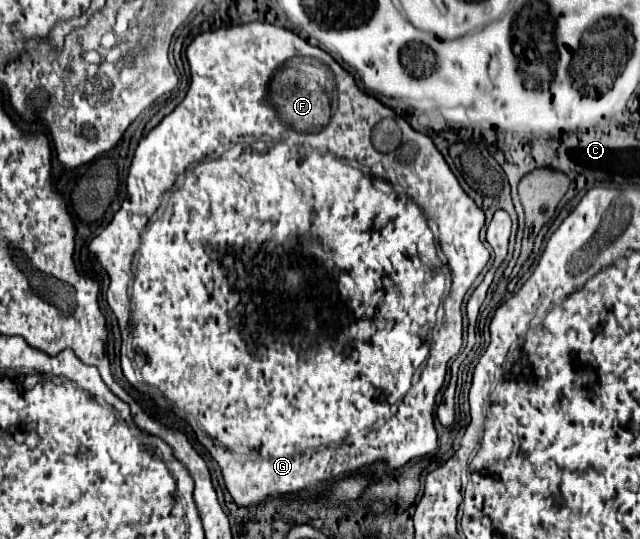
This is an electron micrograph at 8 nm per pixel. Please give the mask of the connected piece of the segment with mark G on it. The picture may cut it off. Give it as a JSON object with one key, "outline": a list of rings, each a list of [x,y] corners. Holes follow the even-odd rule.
{"outline":[[[249,22],[249,24],[239,24],[239,25],[226,25],[226,26],[223,26],[223,27],[221,27],[221,28],[217,28],[217,29],[211,29],[211,30],[208,30],[208,31],[205,31],[205,32],[201,32],[201,33],[199,33],[199,36],[197,36],[197,38],[195,38],[195,40],[193,40],[193,42],[191,42],[191,44],[189,44],[189,46],[187,46],[187,60],[189,60],[189,66],[191,66],[191,84],[189,84],[189,90],[187,90],[187,96],[185,96],[185,100],[183,100],[183,102],[181,102],[181,104],[179,104],[179,106],[177,106],[177,108],[175,108],[175,112],[171,112],[171,114],[169,114],[169,116],[165,116],[165,118],[163,118],[163,120],[161,120],[161,124],[159,124],[159,126],[155,126],[155,128],[153,128],[153,130],[151,130],[151,132],[149,132],[149,134],[147,134],[147,136],[145,136],[145,138],[141,138],[141,142],[139,142],[139,144],[137,144],[137,150],[135,150],[135,156],[133,156],[133,162],[131,162],[131,168],[129,168],[129,176],[127,176],[127,198],[125,198],[125,202],[123,202],[123,204],[121,204],[121,208],[119,208],[119,212],[117,212],[117,214],[115,214],[115,216],[113,216],[113,220],[111,220],[111,224],[109,224],[109,226],[107,226],[107,228],[105,228],[105,230],[103,230],[103,232],[101,232],[101,234],[99,234],[99,236],[97,236],[97,238],[93,238],[93,240],[91,240],[91,244],[89,244],[89,258],[95,258],[95,260],[97,260],[97,262],[99,262],[99,264],[101,264],[101,266],[103,266],[103,270],[105,270],[105,272],[107,272],[107,276],[109,276],[109,288],[107,288],[107,304],[109,304],[109,308],[111,308],[111,310],[113,310],[113,314],[115,314],[115,316],[117,316],[117,322],[119,322],[119,330],[121,330],[121,338],[122,338],[122,345],[121,345],[121,350],[120,350],[120,363],[121,363],[121,368],[122,368],[122,371],[123,371],[123,374],[124,374],[124,376],[125,376],[125,378],[126,378],[126,379],[127,379],[127,380],[128,380],[128,381],[129,381],[129,383],[130,383],[130,384],[131,384],[131,385],[133,385],[133,386],[134,386],[134,387],[135,387],[135,388],[136,388],[136,389],[138,389],[138,390],[139,390],[139,391],[140,391],[140,392],[141,392],[141,393],[142,393],[142,394],[144,394],[144,393],[146,393],[146,385],[147,385],[147,386],[155,386],[155,388],[157,388],[157,390],[159,390],[159,392],[161,392],[161,394],[163,394],[163,396],[164,396],[164,398],[165,398],[165,399],[166,399],[166,400],[171,400],[171,412],[172,412],[172,413],[173,413],[173,415],[174,415],[174,416],[177,416],[177,414],[178,414],[178,416],[180,416],[180,418],[181,418],[181,419],[183,419],[183,420],[185,420],[185,421],[186,421],[186,422],[187,422],[187,423],[188,423],[188,424],[191,424],[191,428],[192,428],[192,430],[193,430],[193,432],[194,432],[194,434],[195,434],[195,436],[196,436],[196,438],[197,438],[197,440],[198,440],[198,442],[199,442],[199,443],[201,443],[201,444],[202,444],[202,445],[203,445],[203,446],[204,446],[204,447],[205,447],[205,448],[206,448],[206,450],[209,450],[209,452],[211,452],[211,456],[213,456],[213,458],[215,458],[215,460],[217,460],[217,462],[219,462],[219,466],[221,466],[221,472],[223,472],[223,478],[225,478],[225,486],[227,486],[227,490],[229,490],[229,494],[231,494],[231,496],[233,496],[233,500],[235,500],[235,504],[237,504],[237,506],[261,506],[261,504],[265,504],[265,500],[267,500],[267,498],[269,498],[269,496],[277,496],[277,494],[291,494],[291,492],[301,492],[301,490],[305,490],[305,488],[309,488],[309,486],[315,486],[315,484],[321,484],[321,482],[333,482],[333,480],[337,480],[337,478],[343,478],[343,476],[349,476],[349,474],[355,474],[355,472],[359,472],[359,470],[361,470],[361,468],[365,468],[365,466],[371,466],[371,464],[375,464],[375,462],[385,462],[385,464],[387,464],[387,466],[389,466],[389,468],[391,468],[391,470],[397,470],[397,468],[401,468],[401,466],[403,466],[403,464],[407,464],[407,462],[409,462],[409,460],[413,460],[413,458],[419,458],[419,456],[425,456],[425,454],[431,454],[431,452],[433,452],[433,450],[435,450],[435,448],[437,448],[437,432],[435,432],[435,426],[433,426],[433,414],[435,414],[435,396],[437,396],[437,392],[439,392],[439,390],[441,390],[441,386],[443,386],[443,380],[445,380],[445,370],[447,370],[447,362],[449,362],[449,360],[451,360],[451,358],[453,358],[453,356],[455,356],[455,354],[457,354],[457,352],[459,352],[459,348],[461,348],[461,347],[462,347],[462,342],[463,342],[463,340],[462,340],[462,336],[463,336],[463,325],[462,325],[462,312],[461,312],[461,306],[462,306],[462,304],[463,304],[463,298],[465,298],[465,294],[467,294],[467,290],[469,290],[469,288],[471,288],[471,284],[473,284],[473,282],[475,282],[475,278],[477,278],[477,276],[479,276],[479,272],[481,272],[481,270],[483,270],[483,268],[485,268],[485,264],[487,264],[487,262],[489,262],[489,250],[487,250],[487,248],[485,248],[485,246],[483,246],[483,244],[481,244],[481,240],[479,240],[479,232],[481,232],[481,228],[483,228],[483,224],[485,224],[485,214],[483,214],[483,210],[481,210],[481,208],[477,208],[477,204],[475,204],[475,202],[473,202],[473,200],[471,200],[471,198],[469,198],[469,196],[467,196],[467,194],[465,194],[465,192],[463,192],[463,188],[461,188],[461,186],[459,186],[459,182],[457,182],[457,178],[455,178],[455,174],[453,174],[453,172],[451,172],[451,168],[449,168],[449,166],[447,166],[447,162],[445,162],[445,158],[443,158],[443,156],[441,156],[441,154],[439,154],[439,150],[437,150],[437,148],[435,148],[435,146],[433,146],[433,142],[431,142],[431,138],[429,138],[429,136],[425,136],[425,134],[421,134],[421,132],[415,132],[415,130],[413,130],[413,128],[411,128],[411,126],[409,126],[409,124],[407,124],[407,122],[405,122],[405,120],[401,120],[401,130],[403,130],[403,142],[401,142],[401,146],[399,146],[399,148],[397,148],[397,150],[395,150],[395,152],[389,152],[389,154],[381,154],[381,152],[377,152],[377,150],[375,150],[375,148],[373,148],[373,144],[371,144],[371,130],[373,130],[373,126],[375,126],[375,124],[377,124],[377,123],[378,123],[378,122],[379,122],[379,121],[380,121],[380,120],[381,120],[381,118],[395,118],[395,112],[393,112],[393,110],[391,110],[391,108],[387,108],[387,106],[383,106],[383,104],[381,104],[381,102],[377,102],[377,100],[375,100],[375,98],[371,98],[371,96],[367,96],[367,94],[363,94],[363,92],[361,92],[361,90],[359,90],[359,88],[357,88],[357,84],[355,84],[355,80],[353,80],[353,76],[351,76],[351,74],[349,74],[349,72],[347,72],[347,70],[343,70],[343,68],[341,68],[341,66],[339,66],[339,64],[337,64],[337,62],[335,62],[335,60],[333,60],[333,58],[331,58],[331,56],[329,56],[329,54],[325,54],[325,52],[323,52],[323,50],[319,50],[319,48],[315,48],[315,46],[311,46],[311,44],[307,44],[307,42],[305,42],[305,40],[301,40],[301,38],[299,38],[299,36],[297,36],[297,34],[293,34],[293,32],[289,32],[289,30],[285,30],[285,28],[277,28],[277,26],[271,26],[271,24],[265,24],[265,22]],[[297,54],[303,54],[303,56],[311,56],[311,58],[319,58],[319,60],[323,60],[323,62],[325,62],[325,64],[327,64],[327,66],[331,66],[331,70],[333,70],[333,74],[335,74],[335,84],[337,84],[337,92],[339,92],[339,110],[337,110],[337,112],[335,112],[335,114],[333,114],[333,118],[331,118],[331,122],[329,122],[329,124],[327,124],[327,128],[325,128],[325,130],[323,130],[323,132],[319,132],[319,133],[315,133],[315,134],[303,134],[303,132],[297,132],[297,131],[295,131],[295,134],[293,134],[293,130],[291,130],[291,128],[285,128],[285,126],[283,126],[283,124],[279,124],[279,122],[277,122],[277,116],[275,116],[275,110],[273,110],[273,108],[271,108],[271,106],[269,106],[269,104],[267,104],[267,100],[265,100],[265,96],[267,96],[267,86],[269,86],[269,80],[271,80],[271,76],[273,76],[273,72],[275,72],[275,70],[277,70],[277,68],[279,68],[279,66],[281,66],[281,64],[283,64],[283,62],[285,62],[285,60],[287,60],[287,58],[293,58],[293,56],[297,56]],[[209,154],[215,154],[215,156],[213,156],[213,160],[205,160],[205,158],[207,158],[207,156],[209,156]],[[337,156],[343,156],[343,158],[345,158],[345,160],[347,160],[347,162],[357,162],[357,164],[359,164],[359,166],[363,166],[363,168],[365,168],[365,170],[367,170],[367,168],[369,168],[369,172],[371,172],[371,174],[373,174],[373,176],[369,176],[369,174],[363,174],[363,172],[361,172],[361,170],[359,170],[359,168],[353,168],[353,166],[349,166],[349,164],[347,164],[347,162],[345,162],[345,160],[343,160],[343,158],[337,158]],[[179,174],[185,174],[185,184],[181,184],[181,186],[177,186],[177,188],[175,188],[175,192],[171,192],[171,196],[169,196],[169,200],[168,200],[168,199],[167,199],[167,198],[166,198],[166,199],[165,199],[165,200],[162,200],[162,203],[161,203],[161,205],[160,205],[160,207],[159,207],[159,202],[161,202],[161,198],[163,198],[163,194],[165,194],[165,192],[167,192],[167,190],[171,190],[171,188],[173,188],[173,184],[175,184],[175,178],[177,178],[177,176],[179,176]],[[167,178],[173,178],[173,184],[163,184],[163,180],[167,180]],[[389,182],[391,182],[391,184],[399,184],[399,186],[403,186],[403,190],[405,190],[405,192],[407,192],[407,194],[403,194],[403,192],[397,192],[397,190],[395,190],[395,188],[393,188],[393,186],[391,186],[391,184],[389,184]],[[441,303],[442,303],[442,304],[443,304],[443,308],[444,308],[444,317],[443,317],[443,321],[442,321],[442,323],[441,323],[441,324],[440,324],[440,325],[439,325],[439,326],[437,326],[437,328],[436,328],[436,325],[435,325],[435,312],[437,312],[437,308],[439,308],[439,307],[440,307],[440,306],[441,306]],[[423,362],[425,362],[425,368],[423,368],[423,372],[421,372],[421,378],[419,378],[419,382],[417,382],[417,384],[413,384],[413,386],[411,386],[411,380],[413,380],[413,374],[415,374],[415,370],[417,370],[417,368],[419,368],[419,366],[421,366],[421,364],[423,364]]]}

